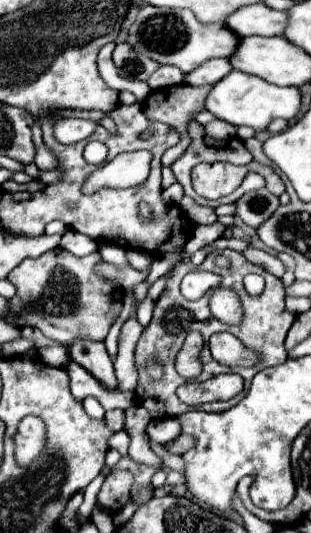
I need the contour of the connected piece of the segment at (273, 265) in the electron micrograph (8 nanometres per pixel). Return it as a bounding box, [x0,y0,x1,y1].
[244,247,286,279]

